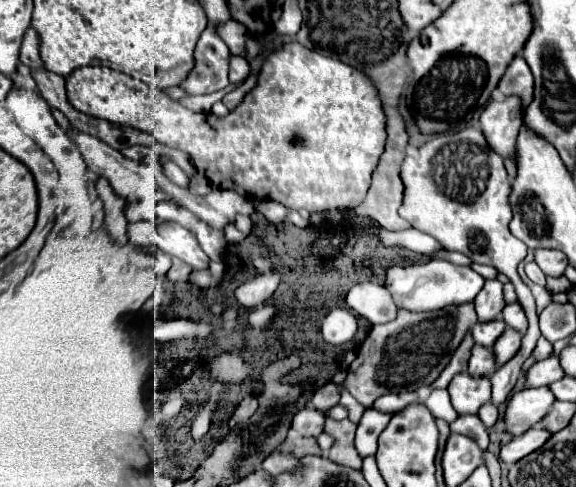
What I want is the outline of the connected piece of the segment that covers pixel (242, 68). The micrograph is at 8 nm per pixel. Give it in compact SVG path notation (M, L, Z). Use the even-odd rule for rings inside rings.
M232 57L230 61L230 83L242 83L250 73L250 65L242 57Z

